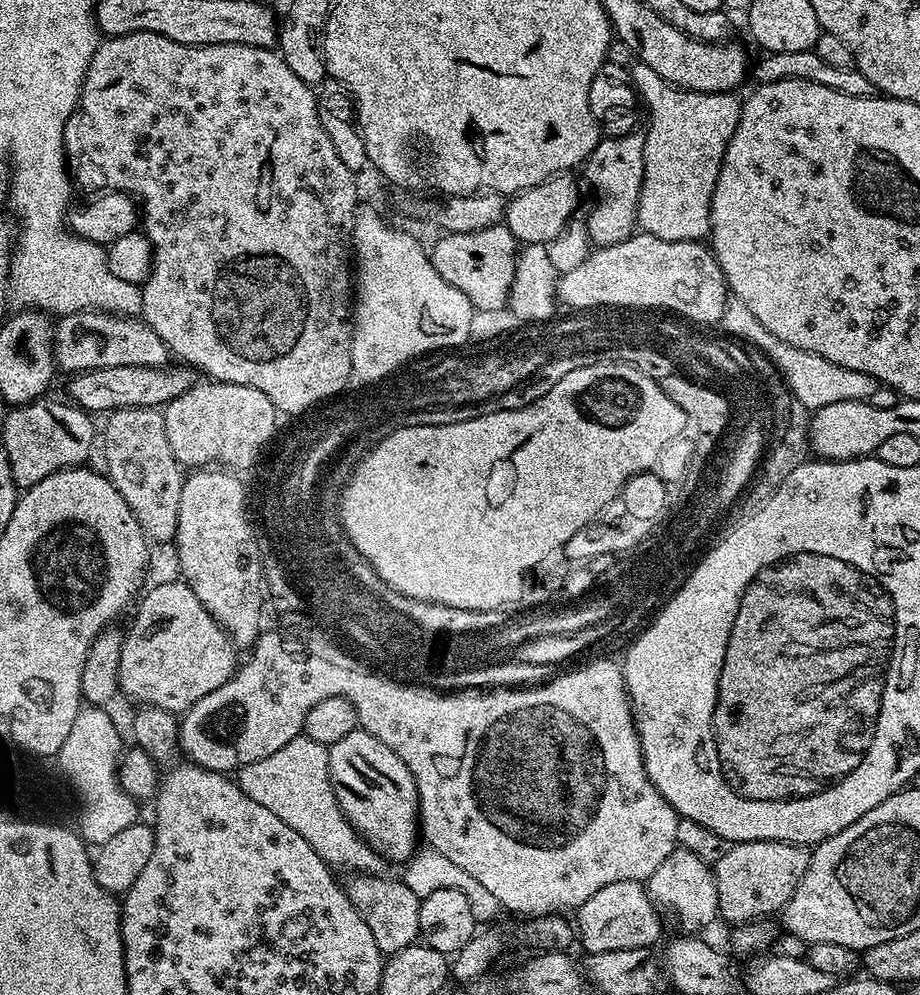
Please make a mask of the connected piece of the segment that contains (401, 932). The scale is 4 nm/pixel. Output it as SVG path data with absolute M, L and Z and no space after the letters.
M352 874L349 877L346 880L346 891L350 902L354 902L354 910L362 914L363 921L369 926L374 942L383 955L392 955L417 941L422 898L414 894L414 890L410 890L401 879L390 880L382 878L380 874Z

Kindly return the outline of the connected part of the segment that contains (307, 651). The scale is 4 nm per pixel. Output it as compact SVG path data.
M279 630L261 632L250 651L247 653L248 661L241 663L233 672L231 678L222 682L218 690L210 690L206 698L198 698L194 706L183 713L178 720L178 748L185 752L187 759L212 772L225 774L235 773L245 768L250 762L262 762L262 758L270 758L274 750L282 750L296 736L304 731L304 719L310 706L318 706L322 698L341 696L354 706L357 725L363 731L374 734L378 742L386 742L402 762L410 770L414 782L418 786L420 799L420 828L423 839L438 854L450 858L454 866L466 870L470 878L476 879L494 898L498 898L501 909L512 912L522 912L526 918L538 916L552 916L555 914L568 914L580 908L602 886L610 886L610 882L626 882L639 880L646 882L666 862L666 858L678 847L676 835L680 832L681 817L662 798L660 791L650 782L644 769L644 759L640 749L640 739L636 733L636 722L632 719L632 702L628 694L628 687L624 684L624 673L621 665L612 660L596 660L585 668L576 668L557 680L549 679L539 686L509 686L491 690L469 690L467 692L445 692L434 688L417 686L411 682L401 682L387 674L376 670L369 670L366 664L356 659L351 651L343 652L343 647L336 648L308 648L308 644L300 641L298 637Z

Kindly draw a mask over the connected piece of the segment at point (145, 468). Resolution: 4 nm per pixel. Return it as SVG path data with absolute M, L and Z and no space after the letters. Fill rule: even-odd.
M118 408L107 417L108 425L104 428L104 464L106 475L126 498L126 506L138 518L144 535L153 545L171 545L176 539L178 530L178 506L182 502L182 486L185 473L182 466L174 458L170 450L170 442L166 439L166 422L160 408Z

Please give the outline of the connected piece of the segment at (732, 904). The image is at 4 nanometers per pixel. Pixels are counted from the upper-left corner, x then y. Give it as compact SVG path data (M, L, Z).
M755 840L754 842L742 842L732 844L720 857L714 860L716 873L716 885L718 886L718 913L722 921L729 920L729 925L747 924L750 920L771 917L771 912L779 913L788 905L788 899L794 894L794 890L802 882L806 874L806 866L812 857L811 851L805 845L791 844L790 842L778 842L777 840Z

